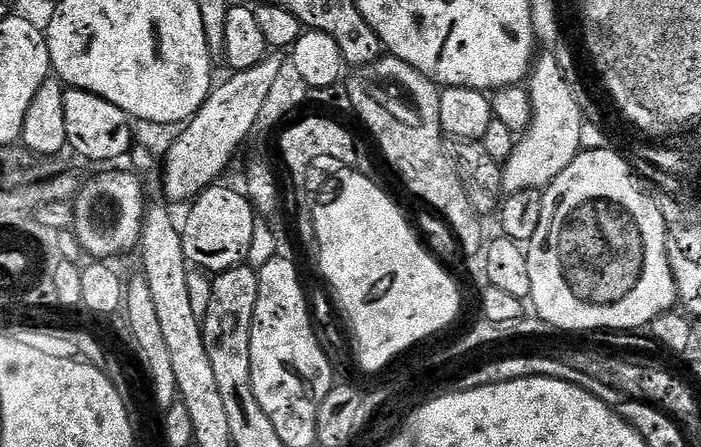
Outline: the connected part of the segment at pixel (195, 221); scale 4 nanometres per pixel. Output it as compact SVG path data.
M213 186L191 201L189 218L180 234L180 245L189 265L208 274L237 267L245 259L257 213L243 191Z

